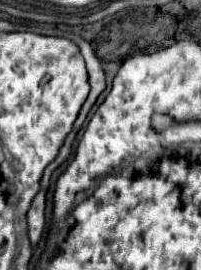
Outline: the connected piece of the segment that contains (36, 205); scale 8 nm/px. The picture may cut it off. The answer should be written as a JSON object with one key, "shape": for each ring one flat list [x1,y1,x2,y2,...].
{"shape":[[43,184,41,190,37,192,37,196,33,198,29,210,27,210,27,232,29,232,29,240,31,240,33,246,38,244,39,240,42,239,47,225,45,216,45,192,47,192,47,186]]}

